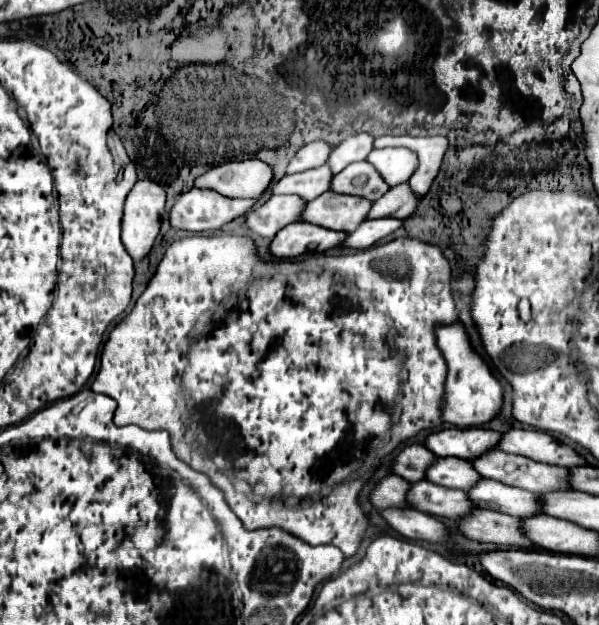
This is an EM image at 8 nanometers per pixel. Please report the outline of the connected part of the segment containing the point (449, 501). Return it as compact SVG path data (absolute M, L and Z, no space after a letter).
M420 480L412 484L408 502L412 508L420 512L440 518L450 518L450 520L460 520L468 516L472 510L476 510L464 490L436 486L428 480Z

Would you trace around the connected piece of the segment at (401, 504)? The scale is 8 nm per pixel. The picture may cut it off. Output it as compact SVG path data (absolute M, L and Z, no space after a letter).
M392 474L392 476L384 478L376 486L376 490L370 496L370 502L378 510L386 510L386 508L408 508L408 502L406 502L408 486L410 486L410 482L406 482L404 478Z

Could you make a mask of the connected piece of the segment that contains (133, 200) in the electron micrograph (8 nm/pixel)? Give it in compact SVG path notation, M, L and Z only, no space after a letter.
M138 180L126 196L122 216L122 244L134 262L142 260L158 232L166 206L166 190L152 180Z

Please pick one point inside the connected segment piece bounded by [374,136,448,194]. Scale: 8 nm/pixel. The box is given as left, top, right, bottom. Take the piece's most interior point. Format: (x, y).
(430, 150)

